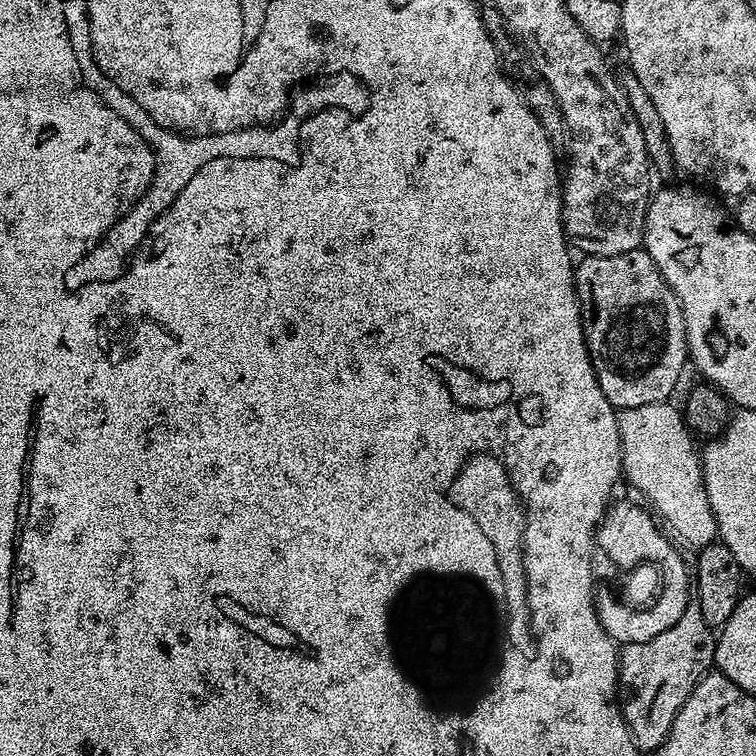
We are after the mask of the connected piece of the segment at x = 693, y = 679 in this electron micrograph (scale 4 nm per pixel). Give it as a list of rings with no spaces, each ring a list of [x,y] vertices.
[[[689,603],[686,614],[670,626],[670,630],[662,630],[658,638],[650,642],[625,644],[618,652],[618,707],[626,726],[632,732],[637,749],[641,753],[651,754],[670,734],[670,726],[682,710],[686,698],[694,690],[694,686],[707,672],[713,671],[716,662],[716,636],[713,628],[708,625],[706,618],[702,618],[699,604]]]

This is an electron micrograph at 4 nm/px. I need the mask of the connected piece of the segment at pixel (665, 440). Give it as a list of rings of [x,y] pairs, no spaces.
[[[672,402],[622,408],[617,411],[616,421],[620,435],[620,462],[623,479],[629,480],[645,496],[643,499],[650,505],[651,511],[665,525],[668,523],[684,539],[685,545],[699,550],[707,544],[713,543],[717,539],[718,533],[714,510],[710,508],[710,498],[706,498],[704,471],[700,465],[701,453],[698,451],[698,444],[696,448],[695,442],[697,443],[697,441],[689,429],[681,409],[677,405],[675,408]]]

